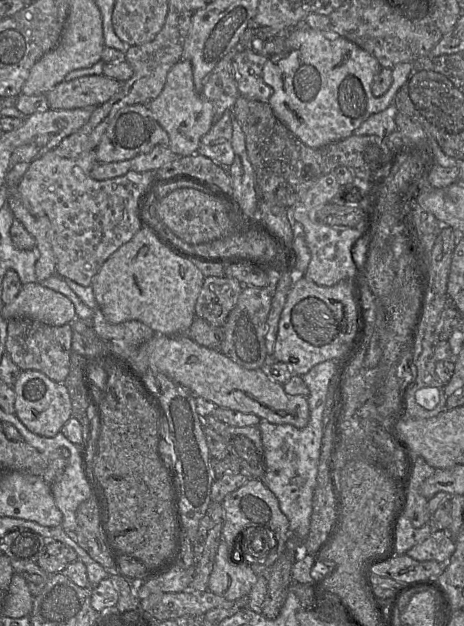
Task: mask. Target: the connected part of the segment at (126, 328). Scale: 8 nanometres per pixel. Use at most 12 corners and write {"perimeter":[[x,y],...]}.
{"perimeter":[[99,307],[91,326],[103,340],[140,345],[155,334],[137,320],[112,324]]}

